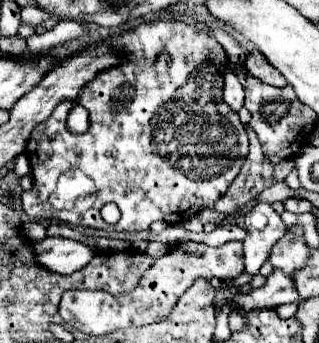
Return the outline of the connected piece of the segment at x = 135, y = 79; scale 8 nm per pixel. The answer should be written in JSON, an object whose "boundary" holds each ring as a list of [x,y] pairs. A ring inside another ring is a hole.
{"boundary":[[[179,20],[143,22],[129,32],[105,38],[105,44],[113,44],[117,50],[123,50],[127,58],[119,66],[101,70],[91,82],[81,88],[81,94],[75,102],[89,110],[89,132],[75,136],[65,128],[65,120],[69,110],[73,108],[73,100],[63,100],[45,122],[33,128],[27,140],[25,156],[31,164],[33,188],[21,194],[23,210],[35,220],[61,220],[71,226],[95,230],[137,232],[149,230],[155,220],[179,224],[195,216],[203,208],[213,208],[217,198],[221,198],[237,178],[249,150],[247,132],[237,112],[233,112],[231,106],[223,102],[223,84],[227,72],[225,48],[205,30]],[[71,168],[81,168],[97,188],[95,202],[83,212],[79,208],[55,210],[49,204],[49,194],[55,190],[59,174]],[[105,202],[115,202],[121,210],[121,220],[115,226],[109,226],[99,214]]]}

